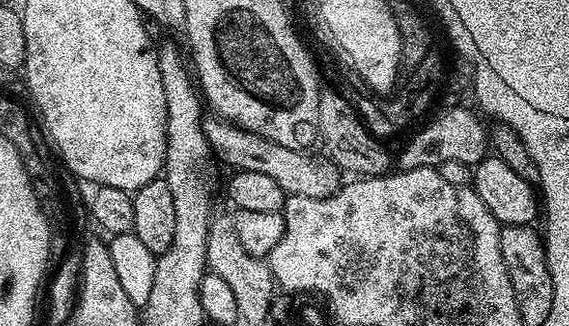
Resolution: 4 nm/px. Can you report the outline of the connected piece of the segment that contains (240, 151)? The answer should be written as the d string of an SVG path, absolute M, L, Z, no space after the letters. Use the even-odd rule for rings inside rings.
M218 117L204 118L203 128L207 143L211 146L211 154L216 160L220 159L225 166L231 167L232 172L248 171L249 173L266 173L281 185L284 196L317 197L324 199L339 192L341 186L341 172L339 166L327 158L326 154L311 155L310 150L294 151L288 147L277 145L265 137L236 123L229 123Z

